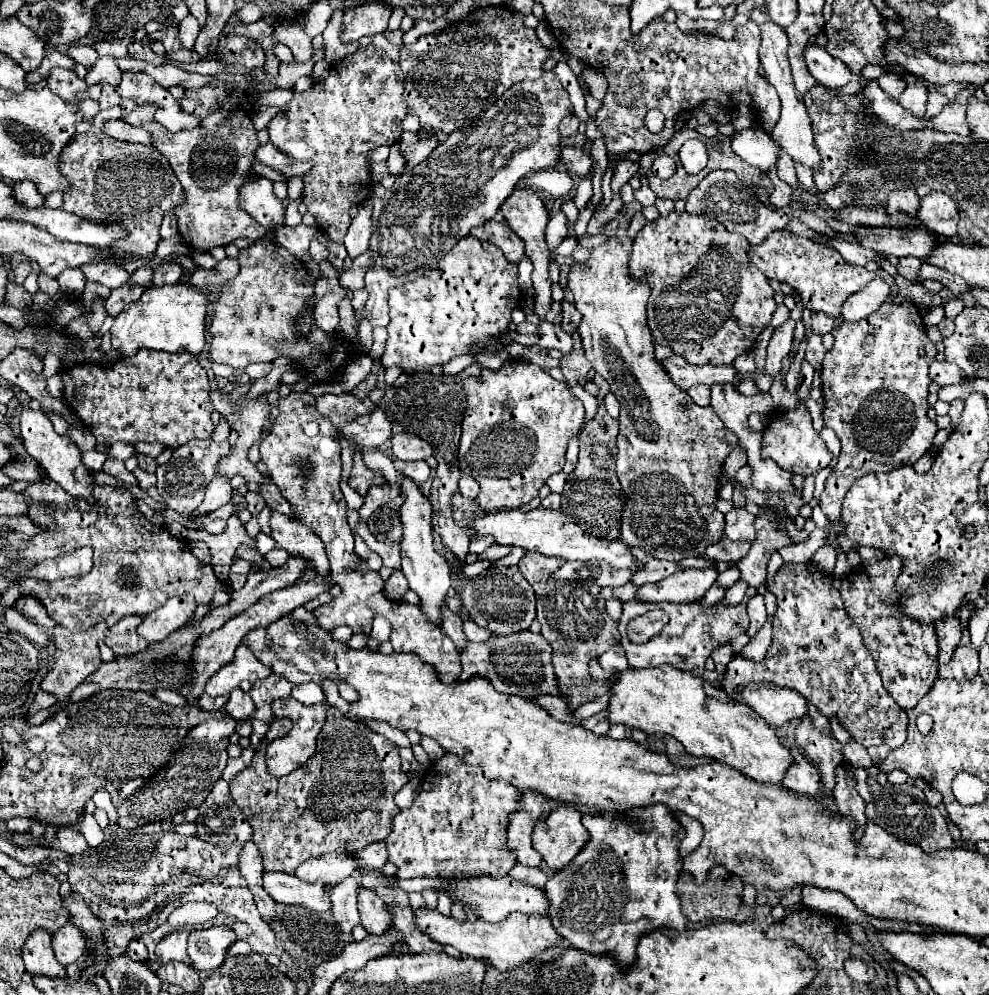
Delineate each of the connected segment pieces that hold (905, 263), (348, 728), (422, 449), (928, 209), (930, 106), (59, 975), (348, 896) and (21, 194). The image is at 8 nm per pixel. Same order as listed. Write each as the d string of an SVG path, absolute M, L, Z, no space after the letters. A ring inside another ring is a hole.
M901 257L899 265L897 265L897 273L905 279L909 279L911 283L917 283L917 275L921 269L921 259L917 257Z
M329 707L325 727L317 737L317 753L305 767L293 771L287 777L275 777L269 789L269 777L263 773L263 759L257 753L253 763L229 781L231 797L253 827L251 841L257 845L265 871L295 873L295 869L307 859L321 857L329 851L355 853L373 841L383 841L391 833L391 821L401 811L393 797L409 781L409 775L401 771L399 747L387 737L371 731L365 723L345 717L337 707Z
M397 433L391 437L391 453L403 461L419 461L427 459L433 453L433 447L411 433Z
M931 191L921 199L917 219L933 233L939 233L943 237L957 235L959 211L953 199L949 199L949 195L945 195L943 191Z
M929 91L929 101L927 101L927 111L925 111L925 119L933 119L935 115L939 115L943 111L943 107L947 105L947 97L937 93L937 91Z
M35 931L23 945L25 971L29 975L45 975L49 979L67 979L65 967L57 963L51 949L51 935L47 931Z
M347 877L343 883L335 885L331 891L331 913L341 927L341 931L351 933L355 925L359 925L359 911L357 911L357 889L359 885Z
M31 181L17 183L13 189L13 195L25 207L43 207L45 205L45 197L37 191L37 187Z

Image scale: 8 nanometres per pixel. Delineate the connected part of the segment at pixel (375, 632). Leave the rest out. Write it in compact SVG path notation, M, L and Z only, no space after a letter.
M375 615L375 619L373 619L373 629L371 629L371 639L369 639L367 647L373 649L373 651L377 651L377 647L379 647L383 641L389 639L389 633L391 633L389 621L387 621L385 617L381 617L381 615Z

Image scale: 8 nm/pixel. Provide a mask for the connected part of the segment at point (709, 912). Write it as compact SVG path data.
M713 867L709 871L709 879L701 885L687 877L683 887L683 907L693 907L693 911L683 911L691 923L701 923L709 919L715 921L731 921L741 905L743 905L743 889L745 883L729 873L725 867Z

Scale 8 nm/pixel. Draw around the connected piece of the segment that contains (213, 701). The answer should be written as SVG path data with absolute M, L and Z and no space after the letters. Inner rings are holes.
M201 695L197 701L197 707L201 707L203 711L219 711L223 709L223 705L227 703L229 695L221 695L221 697L209 697L209 695Z

